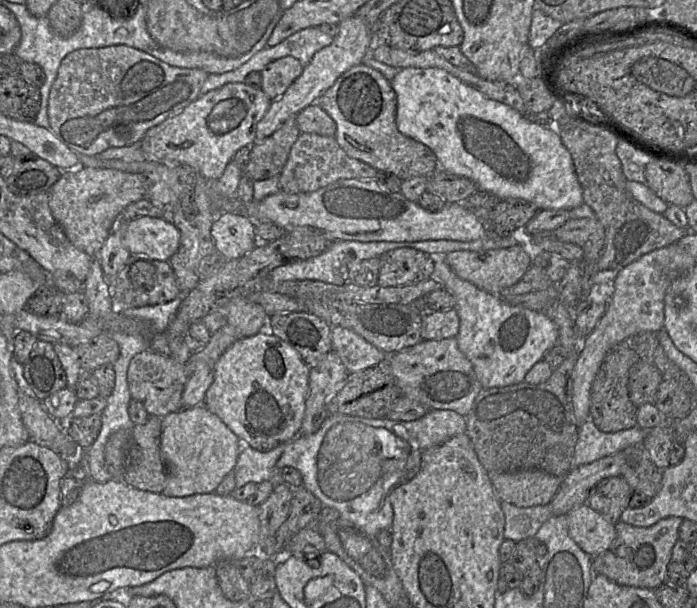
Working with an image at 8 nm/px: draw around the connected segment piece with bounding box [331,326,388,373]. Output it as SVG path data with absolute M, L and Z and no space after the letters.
M340 326L331 327L332 351L334 351L349 373L358 372L376 365L383 365L387 354L378 349L362 336Z

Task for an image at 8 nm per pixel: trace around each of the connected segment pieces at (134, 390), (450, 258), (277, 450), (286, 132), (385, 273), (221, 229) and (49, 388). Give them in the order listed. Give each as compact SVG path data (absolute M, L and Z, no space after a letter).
M146 350L135 355L129 364L127 373L127 381L132 399L140 401L150 416L160 418L183 408L181 398L188 379L185 374L184 362L179 362L152 350Z
M517 244L507 248L487 251L457 250L445 255L451 270L462 280L468 281L489 293L501 294L503 289L518 282L532 265L533 253L528 244Z
M242 444L236 465L233 469L236 488L249 482L259 484L270 480L277 471L275 464L284 452L286 444L281 444L266 452L258 451L248 445Z
M296 117L285 121L273 134L252 145L250 161L243 176L252 181L280 176L293 144L300 135Z
M396 248L380 256L377 285L409 285L434 278L433 271L434 256L414 248Z
M218 213L211 229L215 252L226 260L238 259L258 246L256 222L244 213Z
M37 340L21 368L23 377L40 401L67 387L66 373L52 343Z

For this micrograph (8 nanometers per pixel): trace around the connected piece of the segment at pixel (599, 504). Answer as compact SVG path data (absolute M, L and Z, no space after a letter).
M622 477L605 478L591 489L587 504L612 523L616 523L628 508L632 492L632 488Z

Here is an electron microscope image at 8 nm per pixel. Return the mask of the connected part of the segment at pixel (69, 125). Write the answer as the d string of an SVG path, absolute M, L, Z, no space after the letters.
M126 45L75 50L62 60L49 93L50 130L78 155L95 156L111 147L135 144L150 128L177 115L196 100L209 75L202 69L171 66Z

